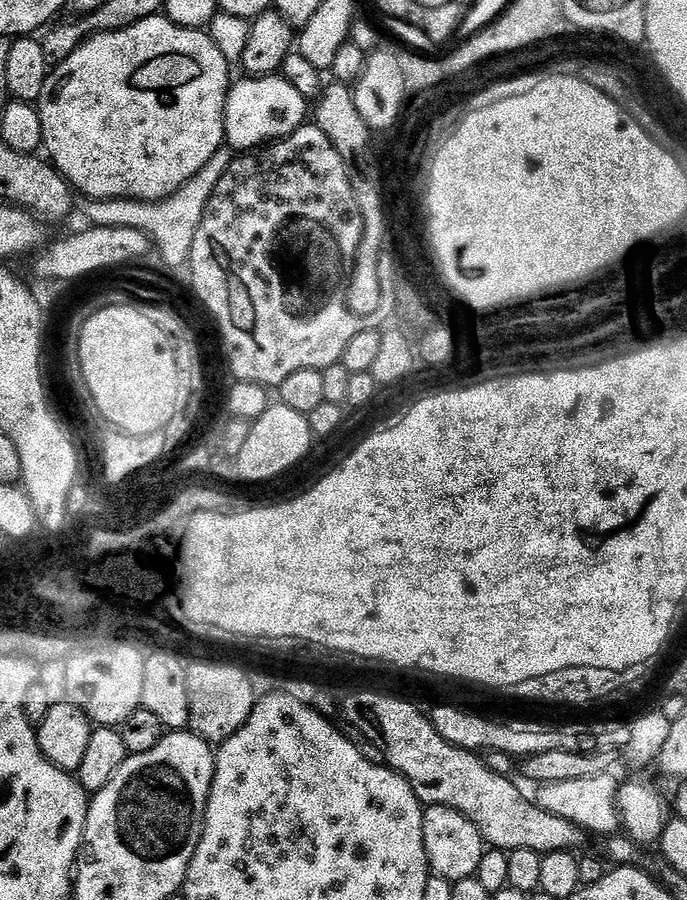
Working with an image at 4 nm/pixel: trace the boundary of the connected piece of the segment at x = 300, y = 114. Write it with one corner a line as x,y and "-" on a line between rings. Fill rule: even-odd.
280,74
253,75
231,85
228,90
228,101
224,103
224,138
227,147
240,154
247,154
269,142
279,142
291,137
297,128
305,123
304,115
309,115
310,104
306,96
300,93
294,84
285,80

